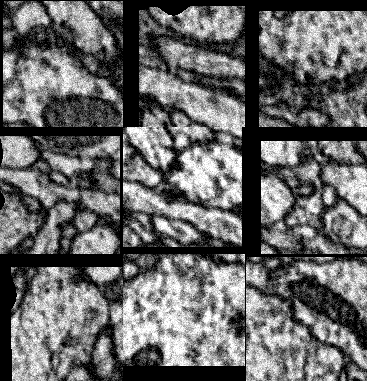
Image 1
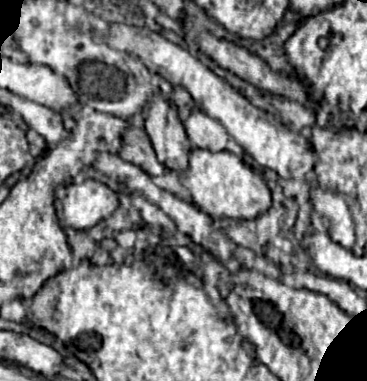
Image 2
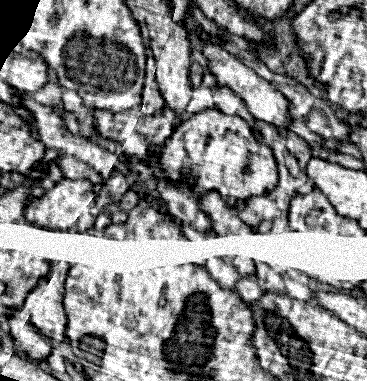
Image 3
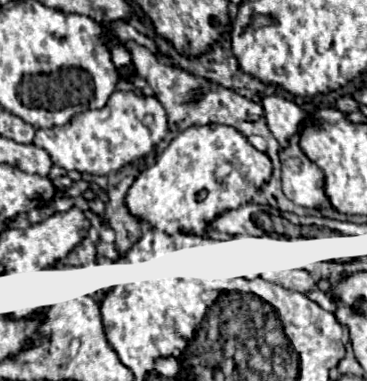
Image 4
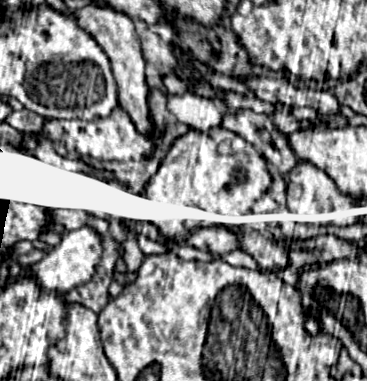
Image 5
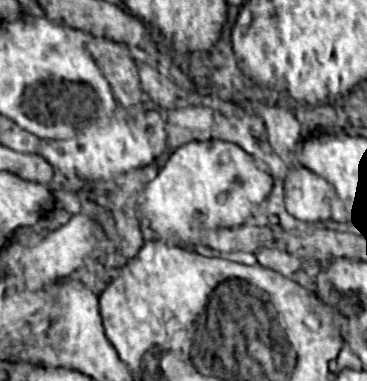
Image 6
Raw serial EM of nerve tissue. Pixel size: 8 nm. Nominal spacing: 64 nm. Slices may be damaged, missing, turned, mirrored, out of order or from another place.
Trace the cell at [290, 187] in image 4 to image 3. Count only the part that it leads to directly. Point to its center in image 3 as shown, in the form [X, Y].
[311, 215]

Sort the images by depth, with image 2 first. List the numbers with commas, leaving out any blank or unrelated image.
2, 1, 3, 5, 6, 4

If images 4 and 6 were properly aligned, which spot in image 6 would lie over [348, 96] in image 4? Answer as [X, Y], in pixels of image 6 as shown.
[349, 108]

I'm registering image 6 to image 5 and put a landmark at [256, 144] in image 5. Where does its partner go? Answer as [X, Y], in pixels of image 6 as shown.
[256, 154]

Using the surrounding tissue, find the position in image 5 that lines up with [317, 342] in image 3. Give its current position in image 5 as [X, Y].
[356, 291]

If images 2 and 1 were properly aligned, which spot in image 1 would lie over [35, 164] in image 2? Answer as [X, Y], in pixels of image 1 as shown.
[38, 228]

